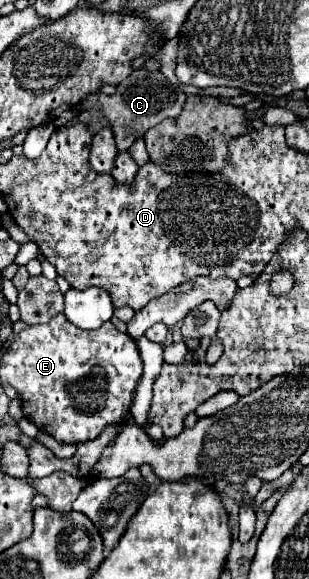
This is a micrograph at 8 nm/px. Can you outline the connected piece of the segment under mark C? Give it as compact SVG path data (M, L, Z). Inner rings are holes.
M139 69L133 71L131 77L127 77L123 83L119 83L115 95L105 95L105 93L89 95L83 101L83 109L87 111L91 107L99 107L115 131L115 141L119 151L127 151L135 139L143 137L147 129L155 127L167 117L177 117L183 111L185 99L187 95L179 87L171 85L163 73L149 73L145 69Z

